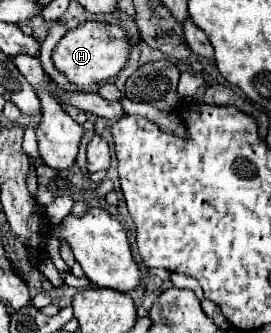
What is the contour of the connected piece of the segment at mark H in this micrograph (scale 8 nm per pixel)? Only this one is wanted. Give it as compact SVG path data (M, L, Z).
M86 21L76 29L70 29L58 41L52 51L52 63L72 85L78 89L88 89L92 83L102 83L118 75L126 65L128 49L128 33L124 29L100 21Z

